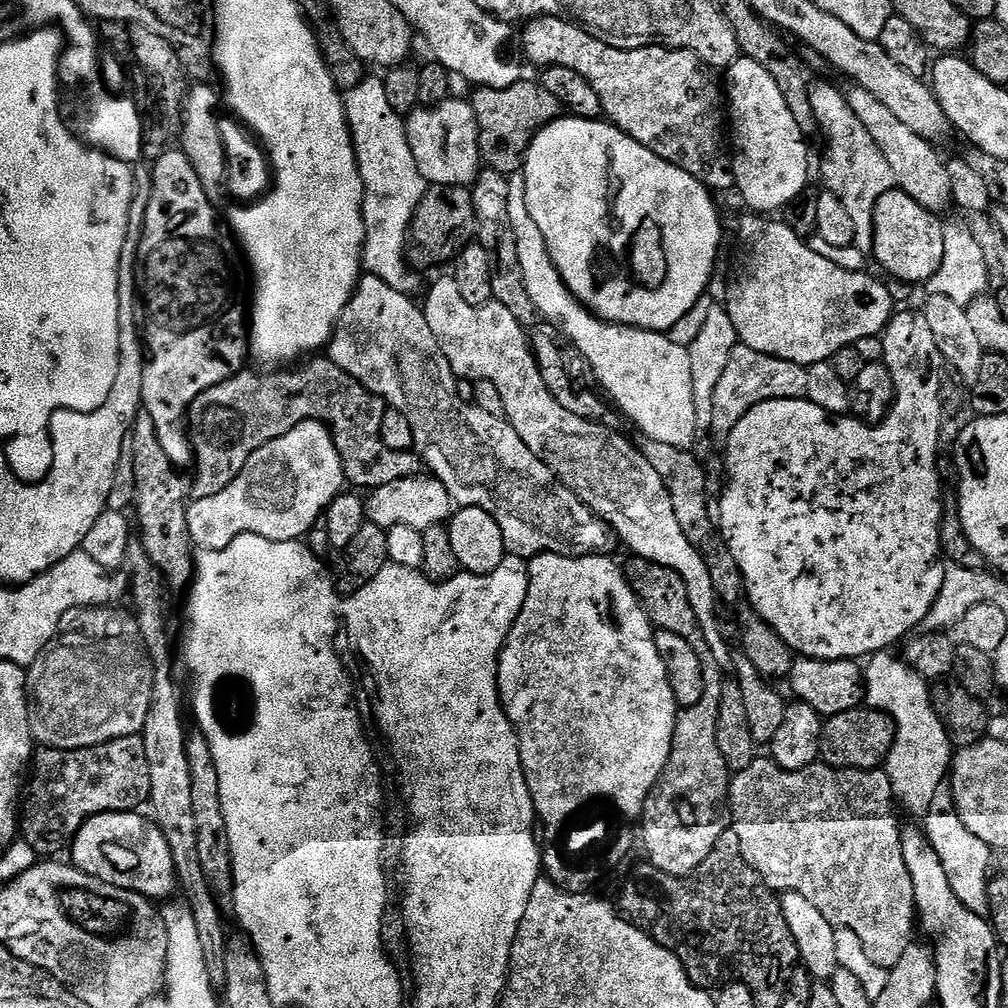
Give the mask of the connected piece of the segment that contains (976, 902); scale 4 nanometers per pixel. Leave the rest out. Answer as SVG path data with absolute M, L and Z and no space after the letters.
M951 787L940 788L938 794L934 794L930 801L930 810L926 810L922 817L922 831L930 846L934 846L934 851L938 853L938 859L946 870L946 879L950 882L950 890L954 890L958 902L962 902L966 910L987 917L988 882L993 871L991 868L994 852L986 846L986 842L982 842L982 838L970 834L962 818L958 818L958 806L954 806Z

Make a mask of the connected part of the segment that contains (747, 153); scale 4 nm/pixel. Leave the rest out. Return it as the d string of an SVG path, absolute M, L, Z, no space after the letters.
M741 55L726 70L726 112L730 117L730 155L732 169L736 175L735 191L749 204L751 211L756 214L779 213L798 194L809 187L808 184L808 144L804 132L794 122L794 114L782 99L782 90L770 78L770 70L758 66L750 58Z

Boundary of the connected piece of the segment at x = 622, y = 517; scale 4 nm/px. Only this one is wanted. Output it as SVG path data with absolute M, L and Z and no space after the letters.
M446 274L441 280L436 280L432 284L432 289L428 292L428 297L422 300L424 309L424 317L426 322L430 322L430 330L434 330L434 338L438 338L438 346L442 350L442 354L446 358L446 362L450 362L454 375L464 377L468 380L489 380L494 382L494 386L498 386L498 390L502 393L502 406L504 407L504 416L509 424L514 426L514 430L518 430L518 438L522 438L522 442L526 442L526 446L530 446L530 450L540 459L543 464L552 472L556 473L556 479L562 481L567 488L573 492L592 511L593 514L599 516L609 529L629 548L629 553L632 556L641 556L643 560L650 562L658 562L662 566L672 568L682 578L682 582L686 582L686 590L690 594L690 606L694 606L694 614L698 618L698 622L702 626L702 634L706 634L706 642L710 642L710 650L714 650L714 662L718 662L721 670L731 669L732 658L734 655L733 649L728 649L728 644L724 641L724 636L720 633L720 624L716 621L716 604L718 605L718 597L714 590L714 582L710 582L710 570L706 570L706 562L702 562L700 557L700 548L697 545L692 545L688 541L688 536L684 533L684 528L680 525L682 521L681 513L674 510L670 494L666 490L666 486L662 482L662 478L658 478L658 474L654 471L654 466L650 466L650 462L646 462L646 458L640 452L639 447L635 443L631 444L626 437L623 436L623 431L615 428L607 428L605 424L595 424L586 418L578 418L578 414L570 414L570 410L562 410L562 406L558 406L558 401L555 400L554 394L550 394L550 390L546 390L546 382L542 382L542 374L540 367L536 361L535 354L532 353L532 345L530 343L529 333L524 325L518 322L518 318L514 318L514 314L510 314L510 310L506 310L506 306L491 302L484 305L470 305L462 298L461 291L458 290L458 282L451 275Z

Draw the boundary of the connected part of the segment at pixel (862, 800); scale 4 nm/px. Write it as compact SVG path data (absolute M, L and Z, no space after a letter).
M770 758L753 760L746 770L735 773L728 785L728 806L730 809L730 828L738 834L738 842L742 842L742 858L750 862L750 866L764 879L764 885L777 894L797 892L802 894L816 909L826 917L832 928L854 930L862 941L862 950L866 950L870 962L874 966L889 969L898 966L902 954L914 942L912 931L917 931L916 899L914 898L914 882L910 882L910 870L906 870L906 858L902 858L902 823L896 817L898 801L892 795L892 783L887 771L880 768L831 768L828 764L817 762L802 770L782 770Z

